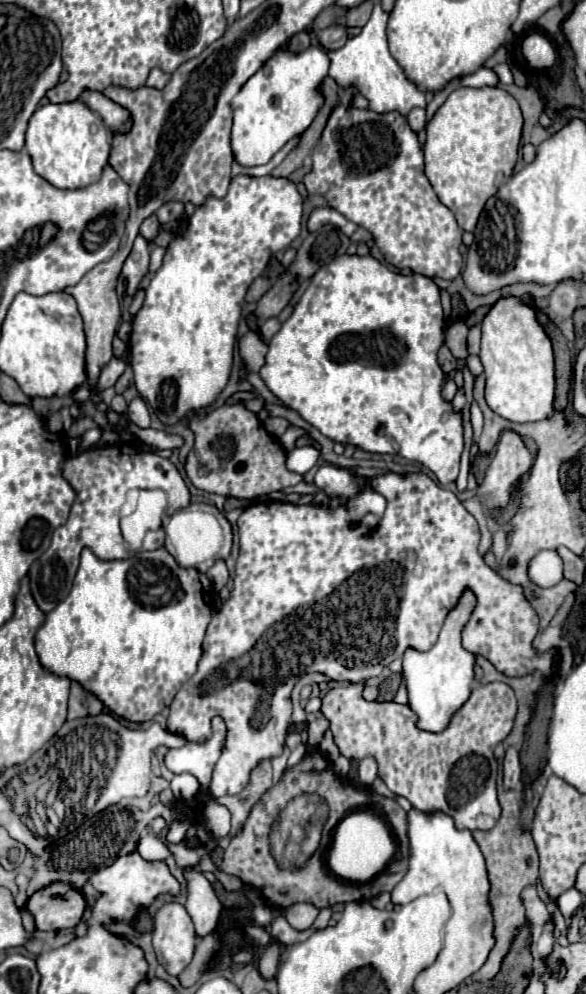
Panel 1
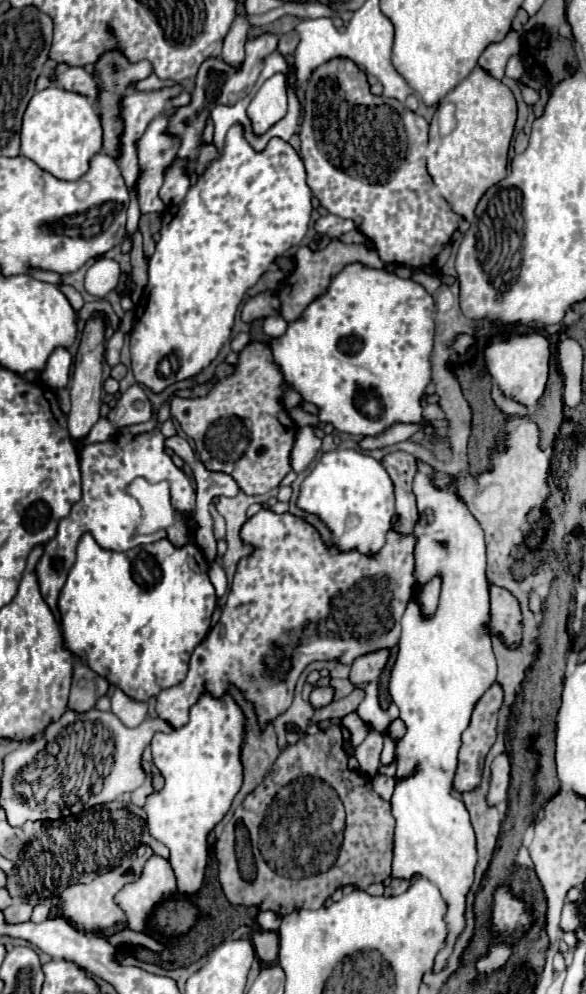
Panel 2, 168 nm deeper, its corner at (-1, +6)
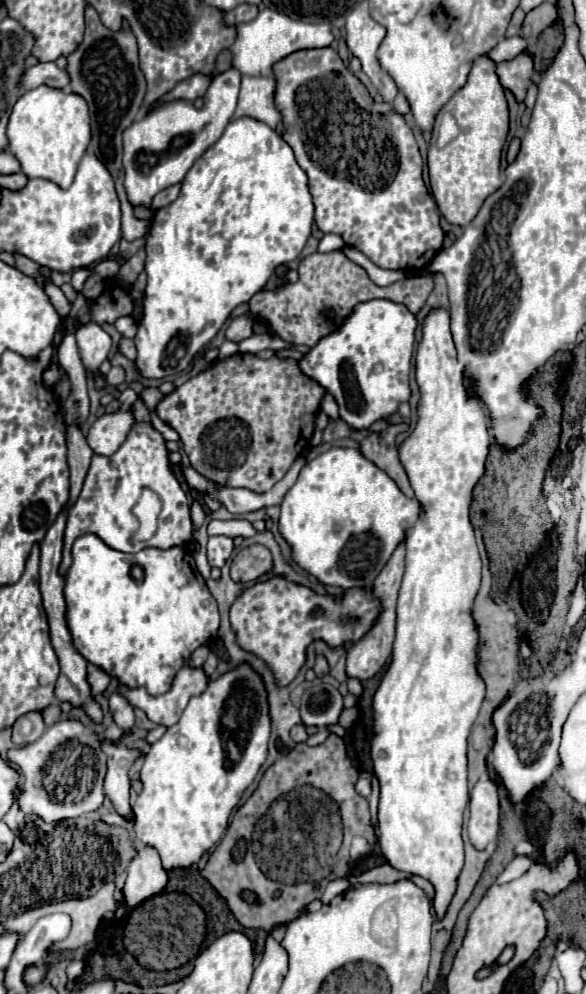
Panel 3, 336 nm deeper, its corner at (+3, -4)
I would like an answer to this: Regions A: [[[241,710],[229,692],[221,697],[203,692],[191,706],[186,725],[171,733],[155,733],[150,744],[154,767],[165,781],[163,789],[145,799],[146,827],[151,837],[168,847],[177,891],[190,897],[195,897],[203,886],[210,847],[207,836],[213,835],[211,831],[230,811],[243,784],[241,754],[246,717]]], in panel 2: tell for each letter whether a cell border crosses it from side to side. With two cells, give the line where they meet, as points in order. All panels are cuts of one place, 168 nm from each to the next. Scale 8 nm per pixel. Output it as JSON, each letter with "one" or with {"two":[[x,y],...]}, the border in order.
{"A":"one"}

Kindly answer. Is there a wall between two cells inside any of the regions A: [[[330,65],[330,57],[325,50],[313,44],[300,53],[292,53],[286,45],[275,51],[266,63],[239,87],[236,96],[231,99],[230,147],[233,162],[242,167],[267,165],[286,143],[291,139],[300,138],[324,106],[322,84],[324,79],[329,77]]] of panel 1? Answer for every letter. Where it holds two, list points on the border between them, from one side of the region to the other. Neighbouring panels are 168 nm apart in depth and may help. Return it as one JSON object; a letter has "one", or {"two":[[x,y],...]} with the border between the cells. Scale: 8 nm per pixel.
{"A":"one"}

